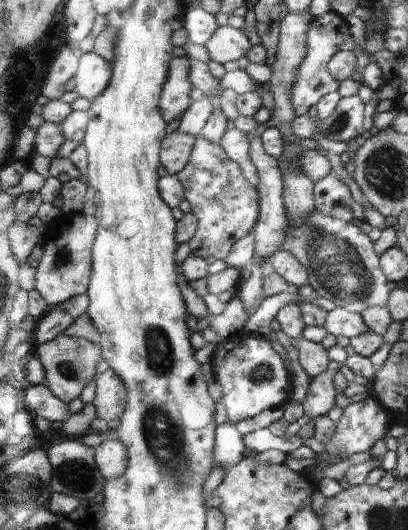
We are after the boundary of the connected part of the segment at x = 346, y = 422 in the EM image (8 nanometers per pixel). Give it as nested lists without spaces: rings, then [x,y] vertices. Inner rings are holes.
[[[372,394],[343,410],[343,416],[337,423],[336,436],[330,444],[334,459],[371,452],[380,440],[390,436],[388,410]]]

